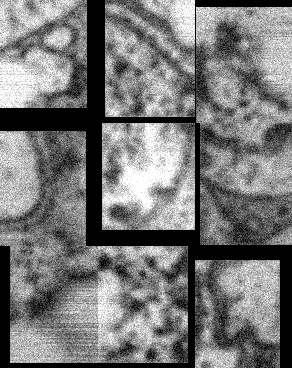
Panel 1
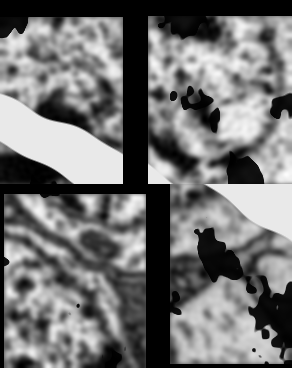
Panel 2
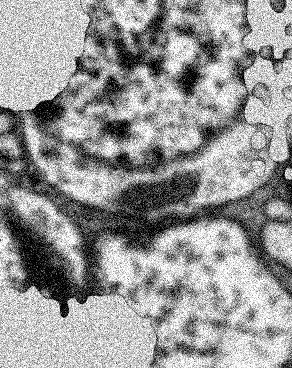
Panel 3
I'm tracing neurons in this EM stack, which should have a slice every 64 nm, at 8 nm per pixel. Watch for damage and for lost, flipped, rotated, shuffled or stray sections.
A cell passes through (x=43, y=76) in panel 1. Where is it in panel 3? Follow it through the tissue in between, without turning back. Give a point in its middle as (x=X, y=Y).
(x=285, y=243)

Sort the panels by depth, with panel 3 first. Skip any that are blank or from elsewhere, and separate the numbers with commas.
3, 2, 1

